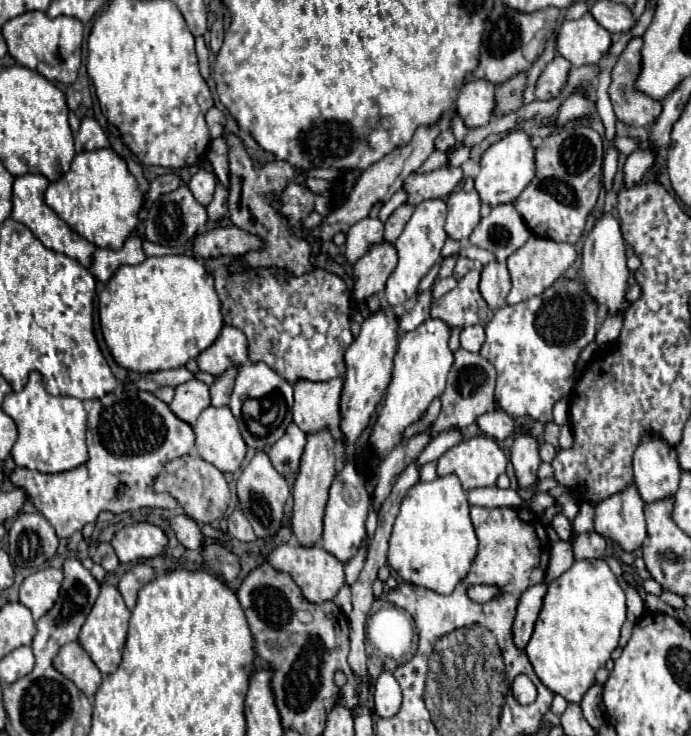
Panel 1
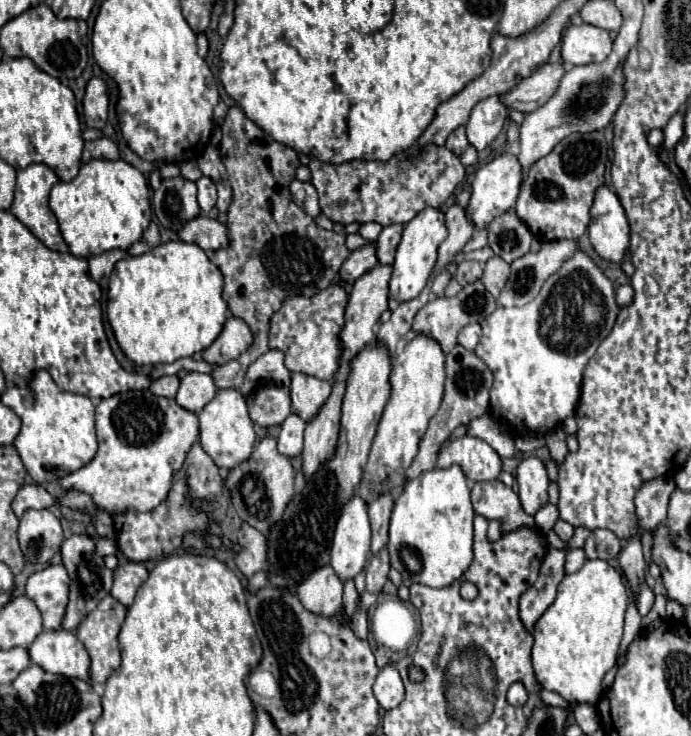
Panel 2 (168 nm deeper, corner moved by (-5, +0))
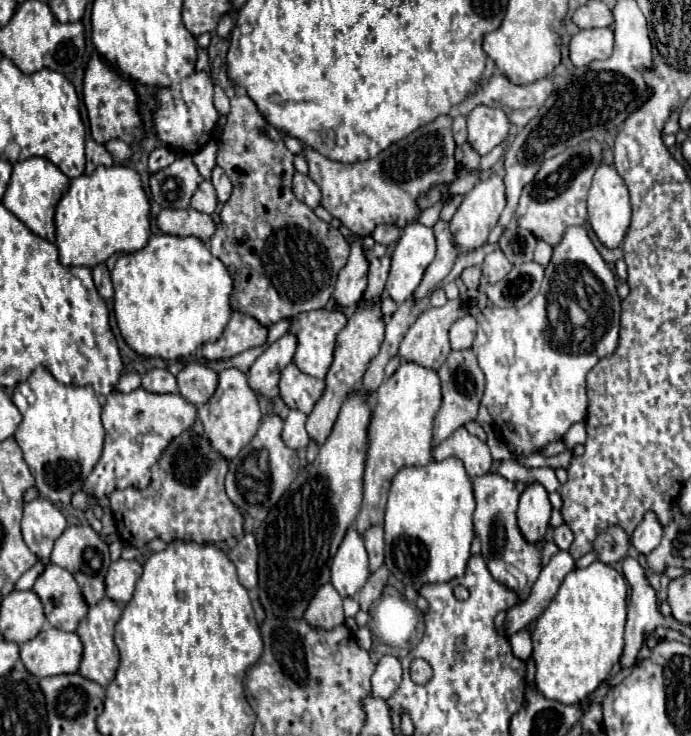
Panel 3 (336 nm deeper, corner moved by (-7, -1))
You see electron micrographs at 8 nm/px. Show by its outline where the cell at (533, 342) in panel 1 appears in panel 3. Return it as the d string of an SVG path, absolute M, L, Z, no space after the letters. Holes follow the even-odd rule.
M570 227L564 233L564 239L560 241L560 245L554 247L554 255L546 267L546 277L542 283L540 293L526 305L526 307L512 307L512 309L500 309L500 307L486 307L478 317L478 333L476 333L476 341L472 345L472 351L478 357L478 363L486 375L486 391L482 397L482 403L488 403L488 411L492 415L492 419L504 419L504 439L508 443L508 447L516 453L522 455L530 455L540 451L546 443L550 441L560 441L564 437L564 433L570 429L572 423L584 421L586 419L586 373L598 363L598 359L602 359L604 355L610 355L616 349L618 343L618 329L620 329L620 297L616 293L616 279L614 273L608 269L608 265L604 263L604 259L600 257L600 253L596 251L596 247L592 245L590 237L586 235L584 227Z

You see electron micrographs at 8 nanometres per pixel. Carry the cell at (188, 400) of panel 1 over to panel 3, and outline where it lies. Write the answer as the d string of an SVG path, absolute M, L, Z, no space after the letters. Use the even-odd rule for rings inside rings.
M188 363L178 373L178 391L192 405L204 405L218 387L218 375L202 363Z

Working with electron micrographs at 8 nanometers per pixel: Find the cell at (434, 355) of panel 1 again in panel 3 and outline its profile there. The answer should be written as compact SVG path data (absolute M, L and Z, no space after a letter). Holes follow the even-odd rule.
M404 361L396 373L376 391L376 405L370 421L370 447L364 471L364 499L356 517L356 529L364 533L372 523L384 521L390 483L404 467L420 467L432 461L432 419L440 409L440 377L434 369Z

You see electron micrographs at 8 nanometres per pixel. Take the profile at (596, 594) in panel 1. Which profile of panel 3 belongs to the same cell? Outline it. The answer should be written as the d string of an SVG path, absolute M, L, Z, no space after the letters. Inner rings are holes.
M600 561L568 573L532 631L532 657L536 661L536 685L540 693L564 705L578 703L592 693L622 655L624 623L626 581L622 573Z

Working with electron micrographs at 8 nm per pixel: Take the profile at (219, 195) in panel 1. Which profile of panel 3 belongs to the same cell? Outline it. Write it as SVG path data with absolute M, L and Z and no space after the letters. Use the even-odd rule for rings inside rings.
M216 165L214 171L212 171L212 183L214 183L214 187L216 187L218 199L220 199L222 203L226 203L226 201L230 199L230 195L232 195L232 183L230 183L228 175L226 175L218 165Z

